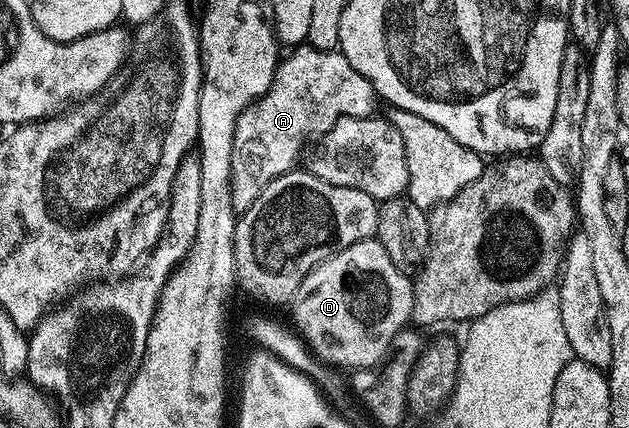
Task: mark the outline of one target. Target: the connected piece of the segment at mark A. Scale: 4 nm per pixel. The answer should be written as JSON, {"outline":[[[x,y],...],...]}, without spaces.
{"outline":[[[305,43],[297,46],[293,51],[281,58],[278,69],[274,72],[272,83],[268,91],[262,97],[256,98],[236,119],[236,131],[234,132],[234,146],[232,147],[232,175],[230,176],[230,190],[232,191],[232,207],[235,214],[246,212],[252,203],[280,175],[291,172],[298,161],[298,156],[307,148],[306,136],[309,133],[321,135],[327,133],[341,117],[368,117],[375,112],[374,101],[376,94],[372,83],[360,75],[348,63],[346,56],[341,51],[325,53],[319,49],[313,49]]]}

